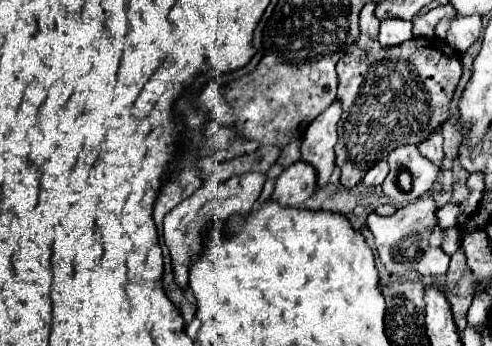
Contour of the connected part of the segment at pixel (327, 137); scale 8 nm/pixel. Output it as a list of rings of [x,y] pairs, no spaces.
[[[339,101],[327,107],[317,119],[311,121],[303,135],[301,159],[315,167],[317,187],[327,185],[335,169],[335,143],[337,143],[337,121],[341,117]]]

